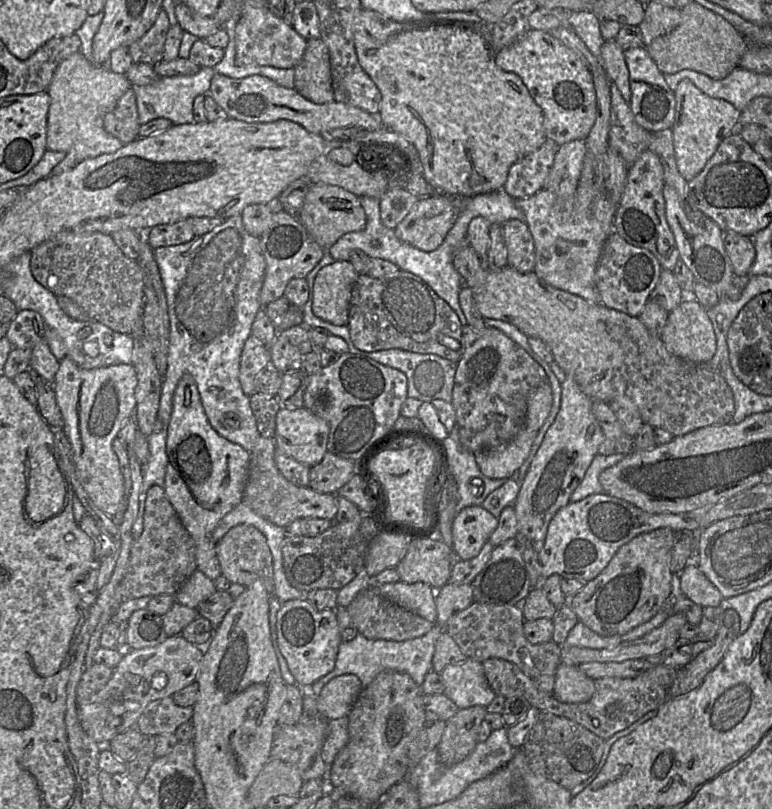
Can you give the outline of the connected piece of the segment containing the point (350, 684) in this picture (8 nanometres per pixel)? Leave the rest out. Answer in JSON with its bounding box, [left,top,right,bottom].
[316,674,363,721]

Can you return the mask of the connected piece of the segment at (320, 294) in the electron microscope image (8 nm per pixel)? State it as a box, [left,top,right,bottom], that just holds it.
[313,261,358,326]

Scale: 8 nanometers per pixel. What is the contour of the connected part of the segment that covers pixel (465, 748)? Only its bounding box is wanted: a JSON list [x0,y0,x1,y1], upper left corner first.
[436,706,488,766]

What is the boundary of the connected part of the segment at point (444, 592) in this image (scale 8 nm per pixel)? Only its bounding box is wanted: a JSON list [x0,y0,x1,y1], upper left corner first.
[436,582,473,625]

